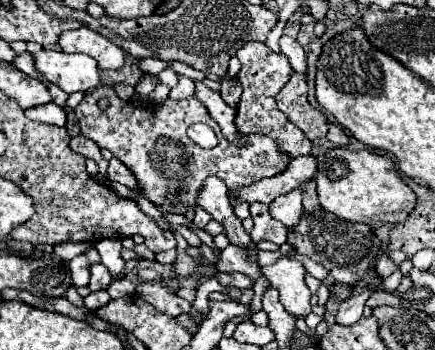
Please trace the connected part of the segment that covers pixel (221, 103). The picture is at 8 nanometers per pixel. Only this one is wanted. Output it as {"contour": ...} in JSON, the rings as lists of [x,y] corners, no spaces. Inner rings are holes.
{"contour":[[[196,81],[196,97],[204,103],[204,107],[206,107],[208,113],[210,113],[210,117],[220,125],[222,135],[224,135],[226,139],[230,139],[230,143],[242,145],[244,139],[242,139],[242,135],[238,133],[238,129],[234,127],[236,107],[230,107],[230,105],[222,99],[220,91],[212,91],[212,89],[204,87],[200,81]]]}

